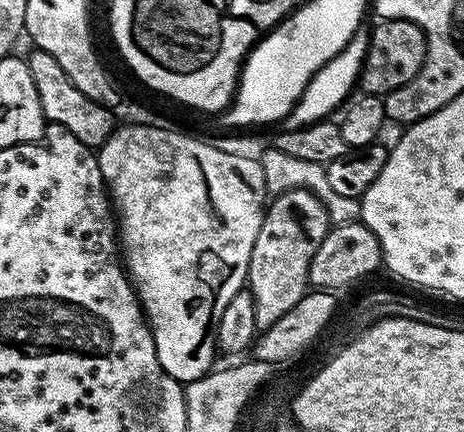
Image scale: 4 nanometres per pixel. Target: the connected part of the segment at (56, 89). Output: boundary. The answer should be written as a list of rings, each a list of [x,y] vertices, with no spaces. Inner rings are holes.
[[[38,49],[32,52],[32,55],[26,56],[26,60],[29,65],[29,73],[33,73],[33,85],[37,85],[37,97],[41,101],[44,120],[48,124],[56,123],[69,129],[69,133],[73,133],[77,141],[81,141],[89,148],[102,147],[104,141],[111,136],[111,132],[117,126],[114,115],[116,112],[105,106],[104,103],[98,103],[85,97],[85,93],[81,93],[81,89],[77,89],[77,85],[69,81],[65,69],[61,69],[61,65],[57,65],[57,61],[49,57],[49,53]]]

